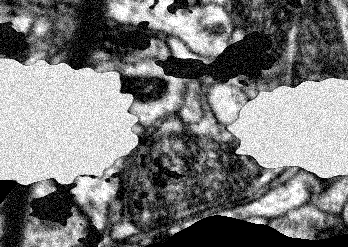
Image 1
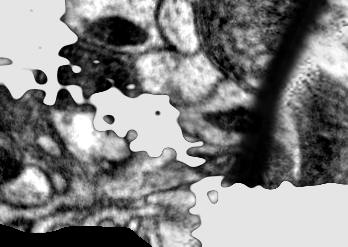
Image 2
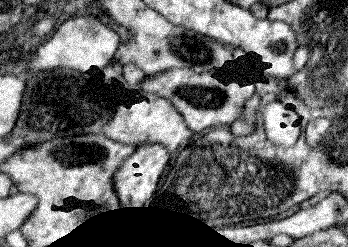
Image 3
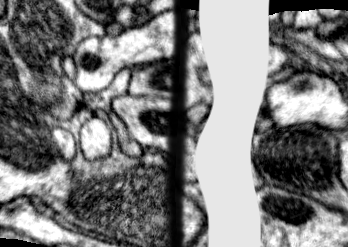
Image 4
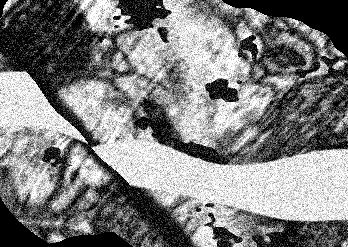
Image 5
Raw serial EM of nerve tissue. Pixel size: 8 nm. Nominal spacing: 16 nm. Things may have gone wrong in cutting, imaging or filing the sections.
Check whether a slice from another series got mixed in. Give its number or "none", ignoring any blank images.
none

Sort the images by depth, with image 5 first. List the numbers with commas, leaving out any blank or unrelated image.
5, 2, 1, 3, 4

